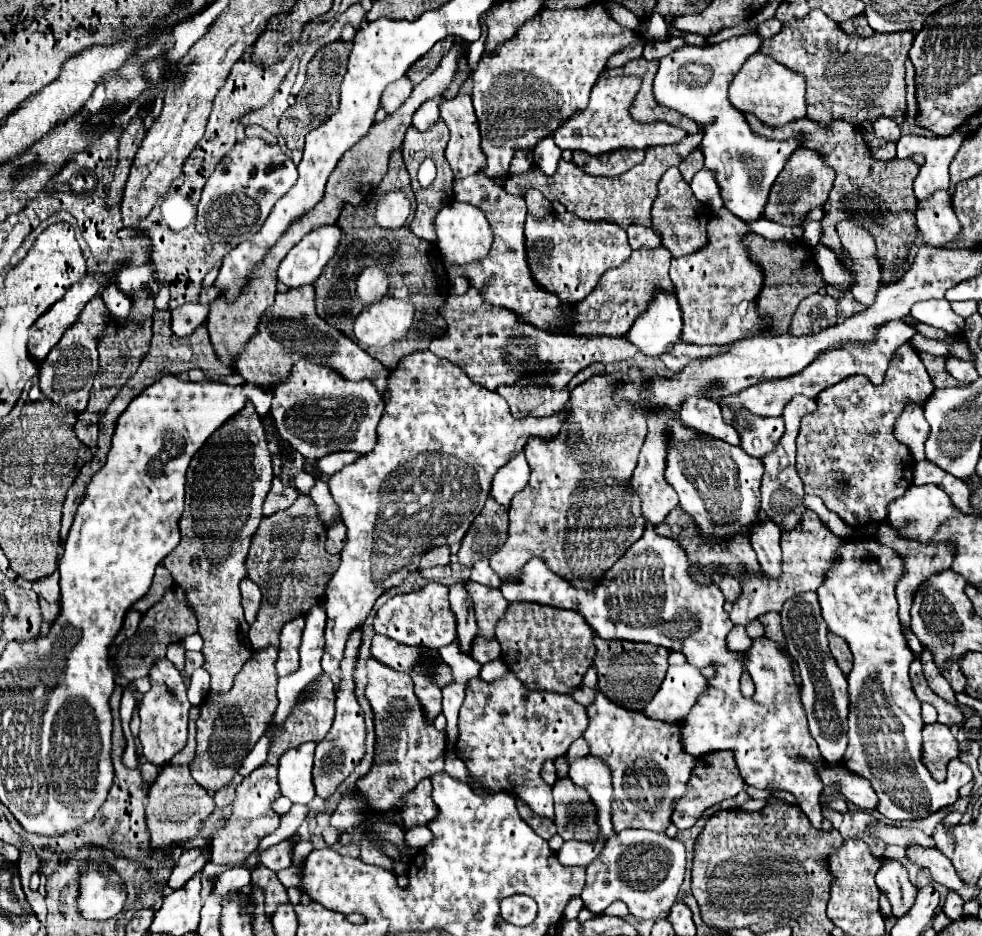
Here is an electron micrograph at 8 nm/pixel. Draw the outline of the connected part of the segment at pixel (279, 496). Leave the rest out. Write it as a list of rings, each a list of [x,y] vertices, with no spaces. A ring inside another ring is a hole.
[[[275,478],[271,484],[271,490],[269,490],[269,504],[263,504],[263,512],[267,516],[271,516],[279,510],[285,510],[295,502],[297,496],[299,496],[299,492],[293,486],[285,486],[279,478]]]

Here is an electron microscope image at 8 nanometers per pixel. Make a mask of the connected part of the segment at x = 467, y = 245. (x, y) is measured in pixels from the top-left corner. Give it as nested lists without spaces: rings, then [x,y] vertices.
[[[451,202],[451,204],[447,204],[437,214],[435,228],[437,228],[437,244],[439,244],[441,252],[443,252],[445,266],[469,264],[473,260],[481,260],[481,258],[485,258],[485,254],[491,248],[491,230],[489,230],[487,218],[473,204],[465,204],[465,202]]]

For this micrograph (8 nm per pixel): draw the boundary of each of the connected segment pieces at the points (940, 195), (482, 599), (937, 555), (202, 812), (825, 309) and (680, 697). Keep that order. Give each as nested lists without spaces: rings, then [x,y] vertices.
[[[935,192],[927,202],[919,204],[917,208],[917,226],[923,234],[923,244],[929,248],[947,248],[947,244],[951,244],[955,238],[959,238],[961,234],[961,224],[949,204],[949,192]]]
[[[473,580],[465,582],[465,590],[469,598],[473,600],[473,610],[479,626],[479,634],[483,638],[493,638],[493,628],[497,626],[497,620],[505,614],[505,608],[509,606],[507,600],[501,596],[497,588],[489,588],[483,584],[477,584]]]
[[[881,524],[875,538],[895,550],[899,550],[901,554],[905,554],[905,578],[901,578],[897,582],[897,600],[899,600],[899,620],[901,620],[901,626],[909,628],[909,608],[913,606],[913,596],[917,592],[917,588],[929,580],[929,576],[941,572],[941,570],[947,570],[951,566],[951,560],[953,560],[953,550],[949,550],[947,546],[925,546],[925,544],[917,544],[917,542],[909,542],[909,540],[901,540],[897,536],[897,532],[893,528],[889,528],[887,524]]]
[[[165,764],[157,782],[149,790],[149,802],[145,810],[147,828],[151,832],[151,846],[167,848],[191,842],[203,828],[207,816],[215,810],[215,800],[191,778],[187,766]]]
[[[811,294],[801,300],[791,320],[789,334],[821,332],[821,328],[829,328],[833,324],[837,324],[837,300],[831,296]]]
[[[691,664],[683,666],[669,666],[667,676],[653,696],[653,700],[645,706],[645,714],[665,722],[683,720],[697,698],[705,692],[707,678],[701,674],[699,668]]]

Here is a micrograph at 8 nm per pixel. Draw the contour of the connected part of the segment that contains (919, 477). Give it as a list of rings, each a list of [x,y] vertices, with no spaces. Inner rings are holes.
[[[921,460],[915,464],[913,480],[915,480],[915,484],[939,484],[941,488],[951,488],[951,484],[963,482],[963,480],[947,474],[939,466],[933,466],[929,460]]]

